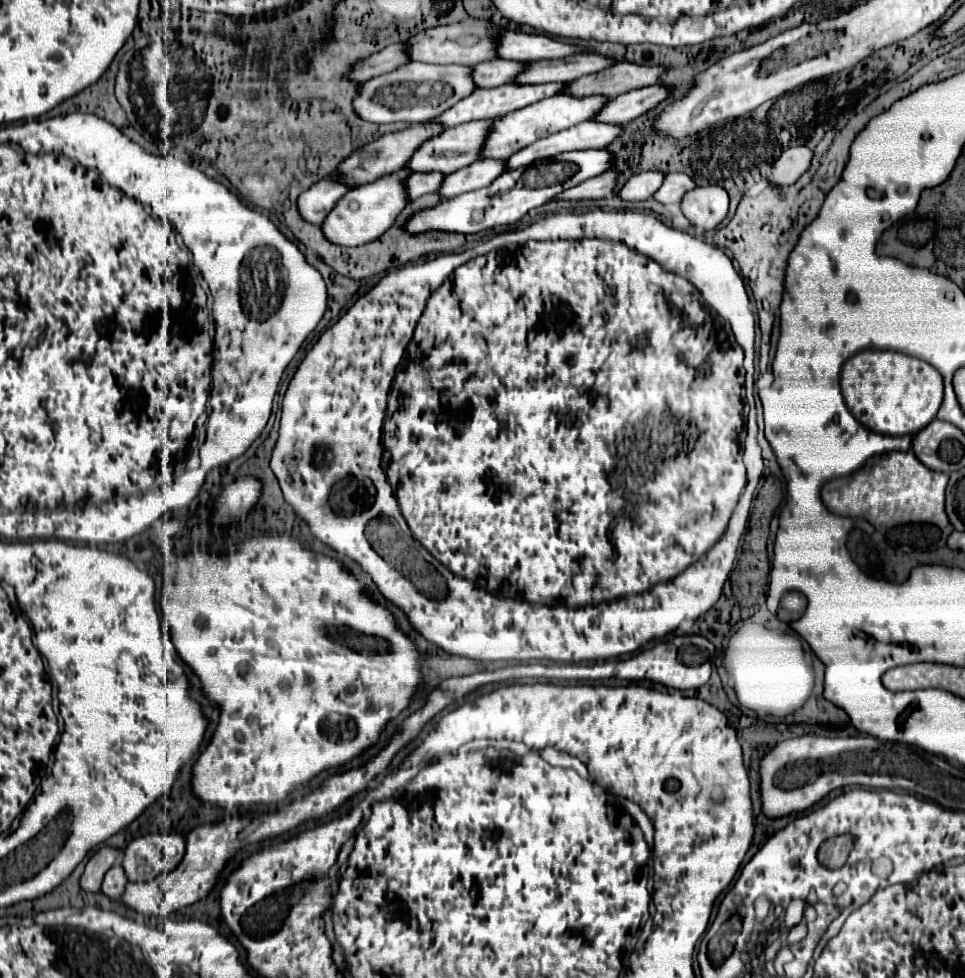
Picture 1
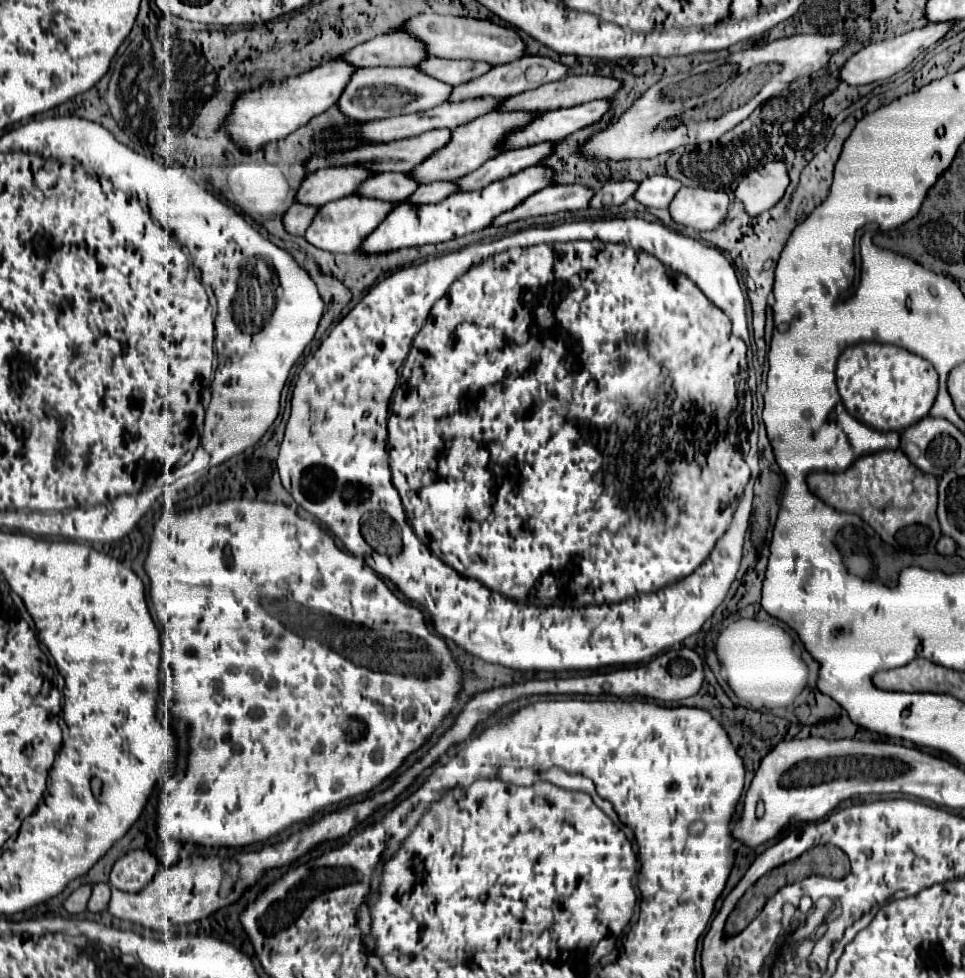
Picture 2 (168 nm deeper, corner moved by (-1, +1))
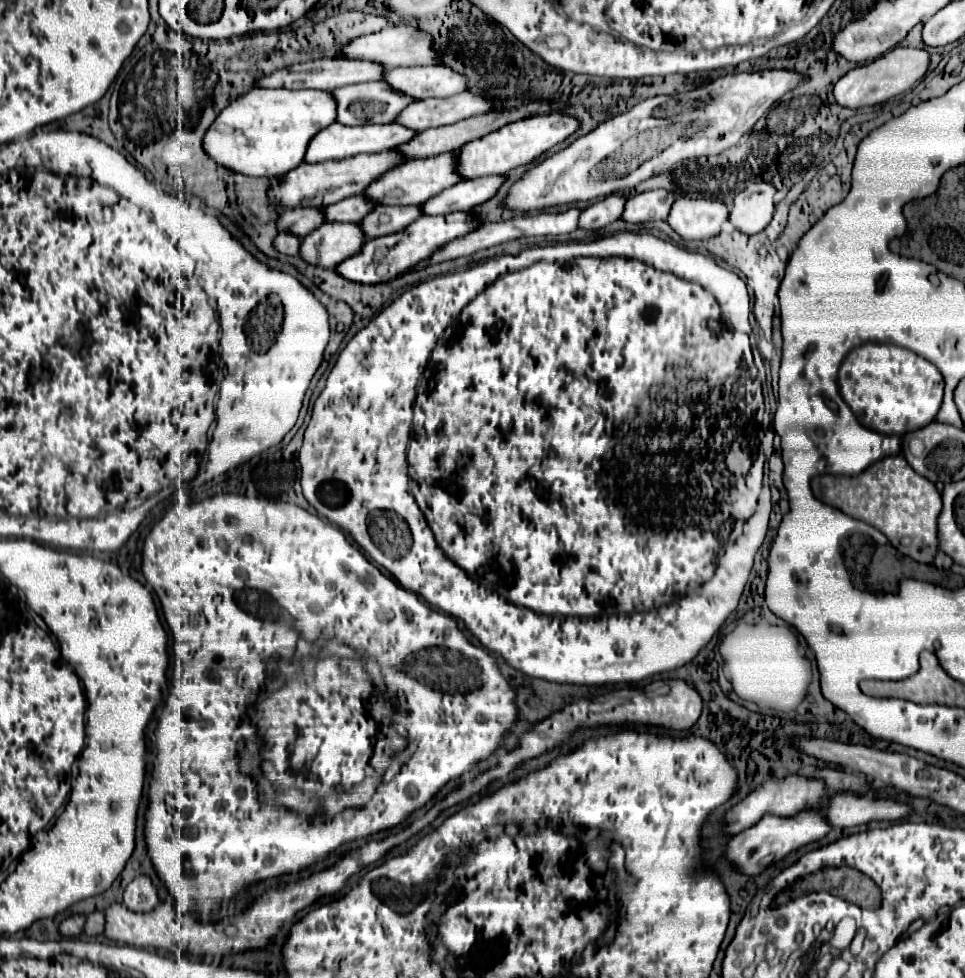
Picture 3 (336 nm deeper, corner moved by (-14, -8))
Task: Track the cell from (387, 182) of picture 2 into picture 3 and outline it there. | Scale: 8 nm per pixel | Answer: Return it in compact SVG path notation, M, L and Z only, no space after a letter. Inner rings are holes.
M360 194L322 208L322 214L324 222L360 222L372 208L374 204L368 204L366 198Z

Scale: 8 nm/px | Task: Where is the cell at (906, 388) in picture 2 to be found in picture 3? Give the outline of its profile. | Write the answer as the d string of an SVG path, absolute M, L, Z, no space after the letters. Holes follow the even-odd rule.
M868 342L844 358L838 370L838 388L860 424L882 434L904 436L908 430L918 430L936 418L942 404L944 380L934 364L912 350Z

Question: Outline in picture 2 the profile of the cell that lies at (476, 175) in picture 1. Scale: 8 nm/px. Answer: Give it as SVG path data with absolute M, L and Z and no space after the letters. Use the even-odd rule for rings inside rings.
M435 181L427 185L419 185L415 191L415 197L411 197L411 203L439 203L447 199L449 195L459 193L459 185L455 181Z

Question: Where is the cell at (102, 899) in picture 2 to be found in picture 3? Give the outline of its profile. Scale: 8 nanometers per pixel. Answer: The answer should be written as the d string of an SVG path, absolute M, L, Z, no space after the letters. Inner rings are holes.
M102 912L88 914L86 924L84 924L84 936L92 938L92 936L98 936L102 932L104 932L104 914Z

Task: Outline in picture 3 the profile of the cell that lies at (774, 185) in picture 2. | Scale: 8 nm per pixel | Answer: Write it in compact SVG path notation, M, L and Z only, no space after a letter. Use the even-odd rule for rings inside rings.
M766 182L750 184L734 198L734 206L730 210L728 220L744 234L758 234L770 224L774 216L774 194L776 188Z

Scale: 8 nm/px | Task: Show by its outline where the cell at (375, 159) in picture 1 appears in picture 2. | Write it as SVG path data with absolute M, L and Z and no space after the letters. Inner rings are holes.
M347 163L337 167L323 167L307 175L299 187L297 201L309 205L325 205L329 201L357 193L359 185L373 175L363 163Z

